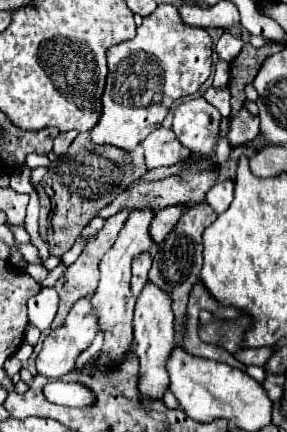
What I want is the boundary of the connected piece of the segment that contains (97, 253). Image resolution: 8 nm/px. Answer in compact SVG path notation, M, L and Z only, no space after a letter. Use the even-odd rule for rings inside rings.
M122 211L120 215L114 215L112 219L107 219L104 229L96 235L96 241L90 243L90 245L86 245L84 251L80 253L80 257L78 257L78 259L64 271L64 275L56 281L54 289L56 289L58 295L60 295L60 307L58 307L58 313L56 313L54 321L52 321L52 329L60 327L60 323L64 323L64 315L70 311L70 307L72 307L78 299L88 297L88 295L92 295L92 293L96 291L96 287L98 287L98 277L100 277L100 275L98 275L98 263L100 263L102 255L109 251L115 243L122 227L124 227L124 223L126 223L126 219L128 219L128 215L124 215L124 211Z

